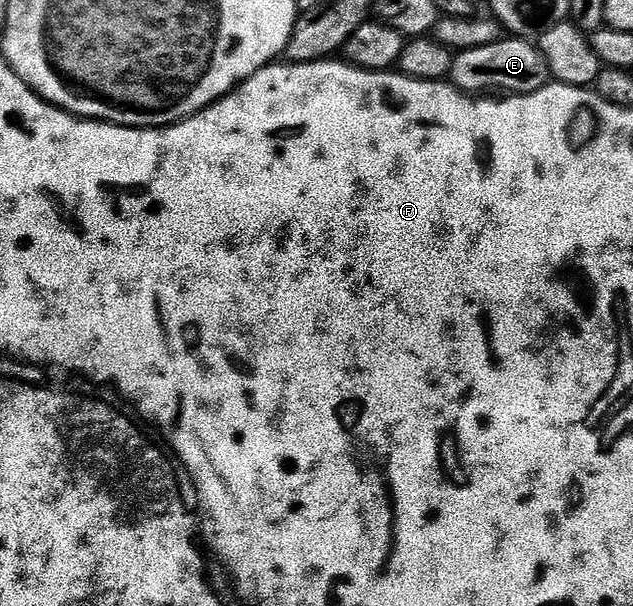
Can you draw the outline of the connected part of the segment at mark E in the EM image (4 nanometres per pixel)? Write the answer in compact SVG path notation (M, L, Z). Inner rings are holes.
M504 37L481 49L460 51L452 58L450 82L464 93L510 93L531 95L550 82L548 63L529 39Z

